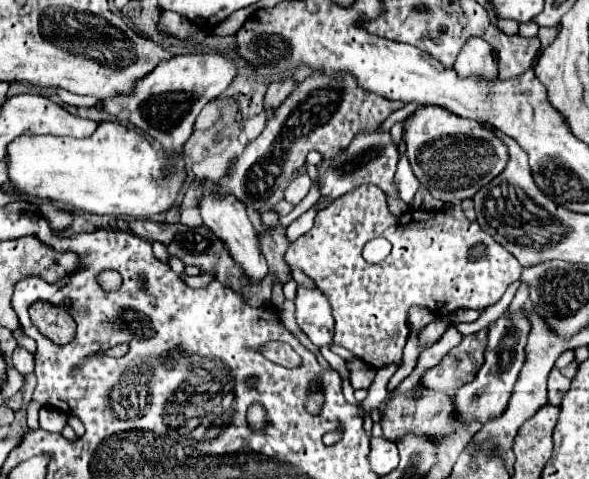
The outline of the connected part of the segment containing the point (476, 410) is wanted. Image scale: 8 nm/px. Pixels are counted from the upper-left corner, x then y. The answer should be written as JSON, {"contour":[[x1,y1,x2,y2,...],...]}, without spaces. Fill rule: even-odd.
{"contour":[[525,307,517,311,505,311,499,319,495,319,487,327,487,349,485,349,485,363,475,375,475,379,467,385,463,385,455,395,455,405,459,411,459,417,463,421,479,421,485,423,505,411,505,405,509,401,509,393,519,377,521,365,525,363,523,349,527,345,531,323,527,317]]}

